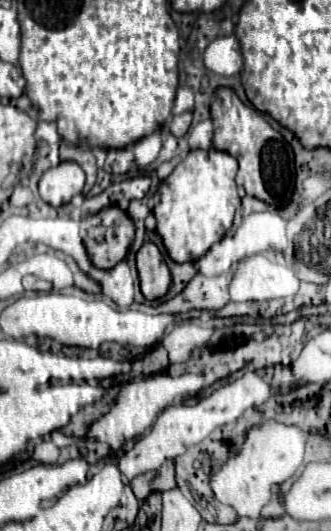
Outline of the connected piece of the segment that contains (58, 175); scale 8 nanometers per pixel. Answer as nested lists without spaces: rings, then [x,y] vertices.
[[[64,160],[42,174],[38,182],[38,192],[42,200],[46,200],[48,204],[62,206],[70,202],[72,196],[82,192],[84,180],[86,180],[86,174],[82,172],[82,168],[72,160]]]

